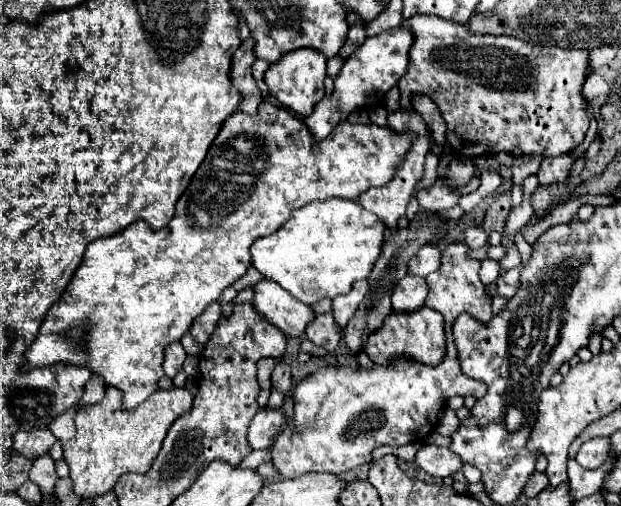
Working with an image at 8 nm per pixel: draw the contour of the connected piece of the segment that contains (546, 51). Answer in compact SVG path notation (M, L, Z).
M413 16L409 20L403 20L401 24L405 30L409 30L415 38L413 38L413 46L409 50L409 68L405 72L405 76L399 80L399 90L401 90L401 106L409 108L409 96L413 92L419 94L427 94L431 96L431 100L439 106L441 116L447 122L447 142L451 146L451 150L457 156L463 158L477 158L483 154L497 154L497 152L509 152L513 156L541 156L541 158L549 158L549 156L559 156L565 152L575 150L583 138L585 132L589 130L589 114L587 114L587 100L583 98L583 84L587 80L589 74L589 52L587 50L573 50L573 48L545 48L545 46L537 46L531 42L523 42L511 36L483 36L483 34L471 34L467 30L467 26L463 24L453 24L449 20L437 20L437 16Z

